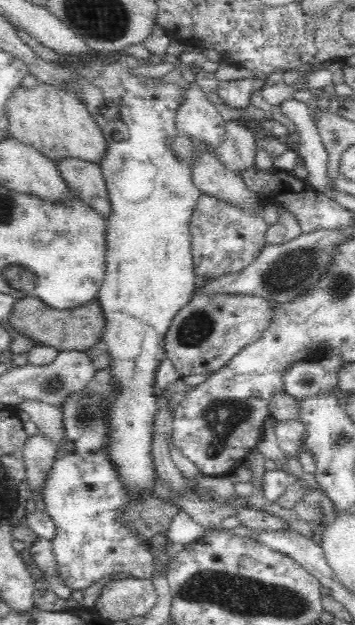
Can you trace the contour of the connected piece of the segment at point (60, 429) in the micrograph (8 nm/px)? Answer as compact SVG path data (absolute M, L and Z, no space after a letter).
M23 400L19 405L18 410L23 410L27 412L31 416L31 421L37 425L38 432L42 433L42 436L46 438L46 440L52 441L54 445L56 445L56 457L59 448L61 447L61 442L64 438L64 425L63 425L63 414L59 407L52 406L50 404L46 404L46 402L42 402L40 400Z

